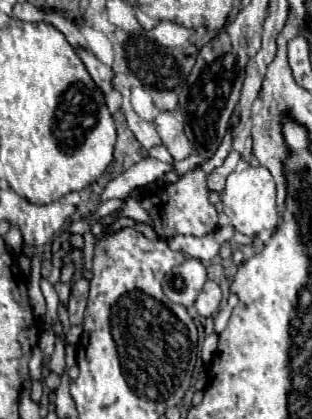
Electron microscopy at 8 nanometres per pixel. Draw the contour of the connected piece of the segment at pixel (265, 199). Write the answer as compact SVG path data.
M249 166L241 172L231 172L227 176L227 186L221 192L223 212L229 216L231 226L245 234L257 236L263 230L273 230L277 226L277 206L275 206L275 182L267 168Z

